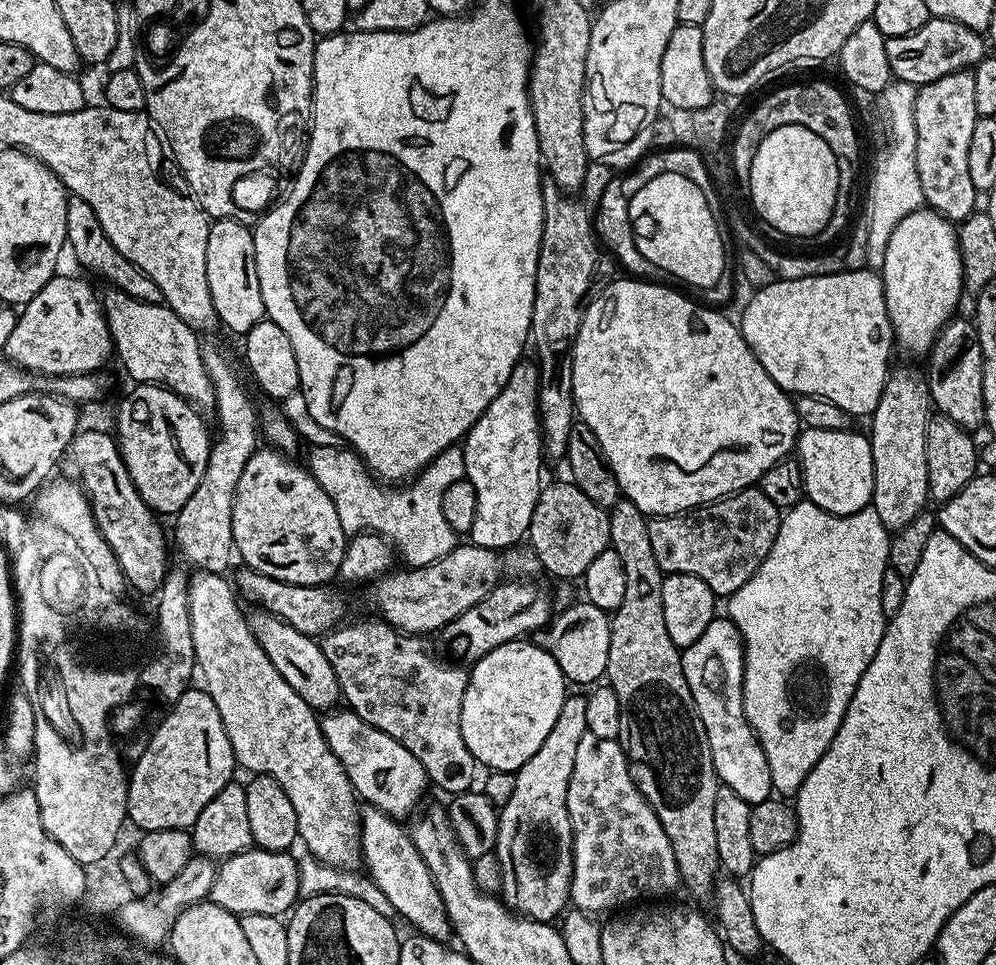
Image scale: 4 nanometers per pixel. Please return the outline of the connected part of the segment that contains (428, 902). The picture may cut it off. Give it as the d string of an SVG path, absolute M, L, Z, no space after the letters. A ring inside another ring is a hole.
M371 806L363 809L360 817L360 850L362 864L367 875L390 898L390 906L396 908L399 919L409 920L415 931L432 940L447 941L453 935L452 923L448 921L446 906L434 878L418 850L414 846L407 827L403 828L399 819L388 816L382 810Z

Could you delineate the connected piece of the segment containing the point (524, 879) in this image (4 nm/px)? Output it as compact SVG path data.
M565 695L562 711L558 713L558 722L554 730L546 734L546 742L538 746L538 754L530 758L516 773L514 795L504 808L499 809L498 838L494 849L498 862L502 862L502 886L499 895L504 905L518 916L527 916L530 920L552 922L569 907L570 882L572 881L572 823L570 810L566 806L566 790L570 786L570 774L574 770L574 753L578 751L578 742L582 734L588 732L586 726L587 695Z

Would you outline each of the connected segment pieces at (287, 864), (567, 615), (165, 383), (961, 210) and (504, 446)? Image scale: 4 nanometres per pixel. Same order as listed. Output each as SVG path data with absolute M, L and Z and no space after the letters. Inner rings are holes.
M250 847L236 856L229 856L219 865L212 887L211 903L230 910L235 916L270 914L283 917L291 913L301 899L300 866L291 851L275 852L265 848Z
M581 600L568 607L549 623L545 631L544 646L560 664L565 679L569 683L588 684L597 683L607 673L609 662L609 644L611 619L609 615L587 600Z
M115 290L105 291L102 303L115 355L120 355L133 381L169 388L200 410L211 409L215 405L214 386L206 374L202 340L196 329L178 318L178 314L174 314L174 310L170 310L165 303L142 302Z
M971 70L951 72L917 87L914 102L916 165L924 203L953 222L963 222L978 208L978 193L974 182L970 182L970 137L974 135L977 119Z
M521 359L514 366L506 386L486 406L482 418L474 422L462 441L466 458L466 479L478 494L471 543L493 550L515 549L528 534L530 518L540 497L540 460L542 461L540 418L538 415L538 382L540 369L531 359Z

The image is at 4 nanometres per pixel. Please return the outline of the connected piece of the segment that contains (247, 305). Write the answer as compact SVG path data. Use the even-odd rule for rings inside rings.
M216 218L211 221L206 238L206 282L210 282L210 298L214 302L216 318L237 334L250 331L266 316L262 286L258 286L252 234L253 229L239 224L236 218Z

